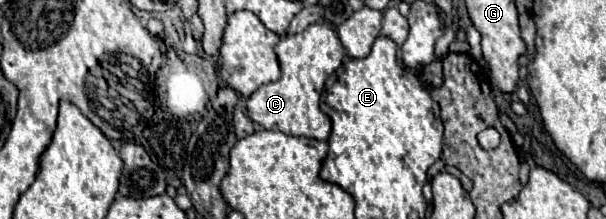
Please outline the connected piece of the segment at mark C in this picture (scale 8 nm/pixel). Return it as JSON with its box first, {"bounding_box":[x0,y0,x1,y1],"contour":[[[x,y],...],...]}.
{"bounding_box":[246,22,344,140],"contour":[[[328,22],[310,24],[304,32],[284,36],[276,44],[276,56],[282,68],[282,76],[276,82],[262,84],[246,102],[252,122],[266,130],[280,130],[290,136],[306,136],[326,140],[332,130],[332,122],[320,110],[320,94],[326,78],[340,68],[344,60],[344,48]]]}

